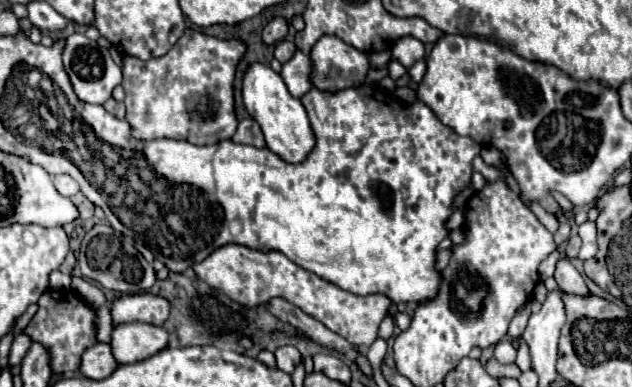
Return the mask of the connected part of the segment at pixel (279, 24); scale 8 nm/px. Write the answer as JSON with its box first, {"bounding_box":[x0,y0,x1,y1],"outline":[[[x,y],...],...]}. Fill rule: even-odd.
{"bounding_box":[262,17,288,45],"outline":[[[274,17],[262,31],[262,39],[266,45],[274,45],[288,35],[288,21],[284,17]]]}

